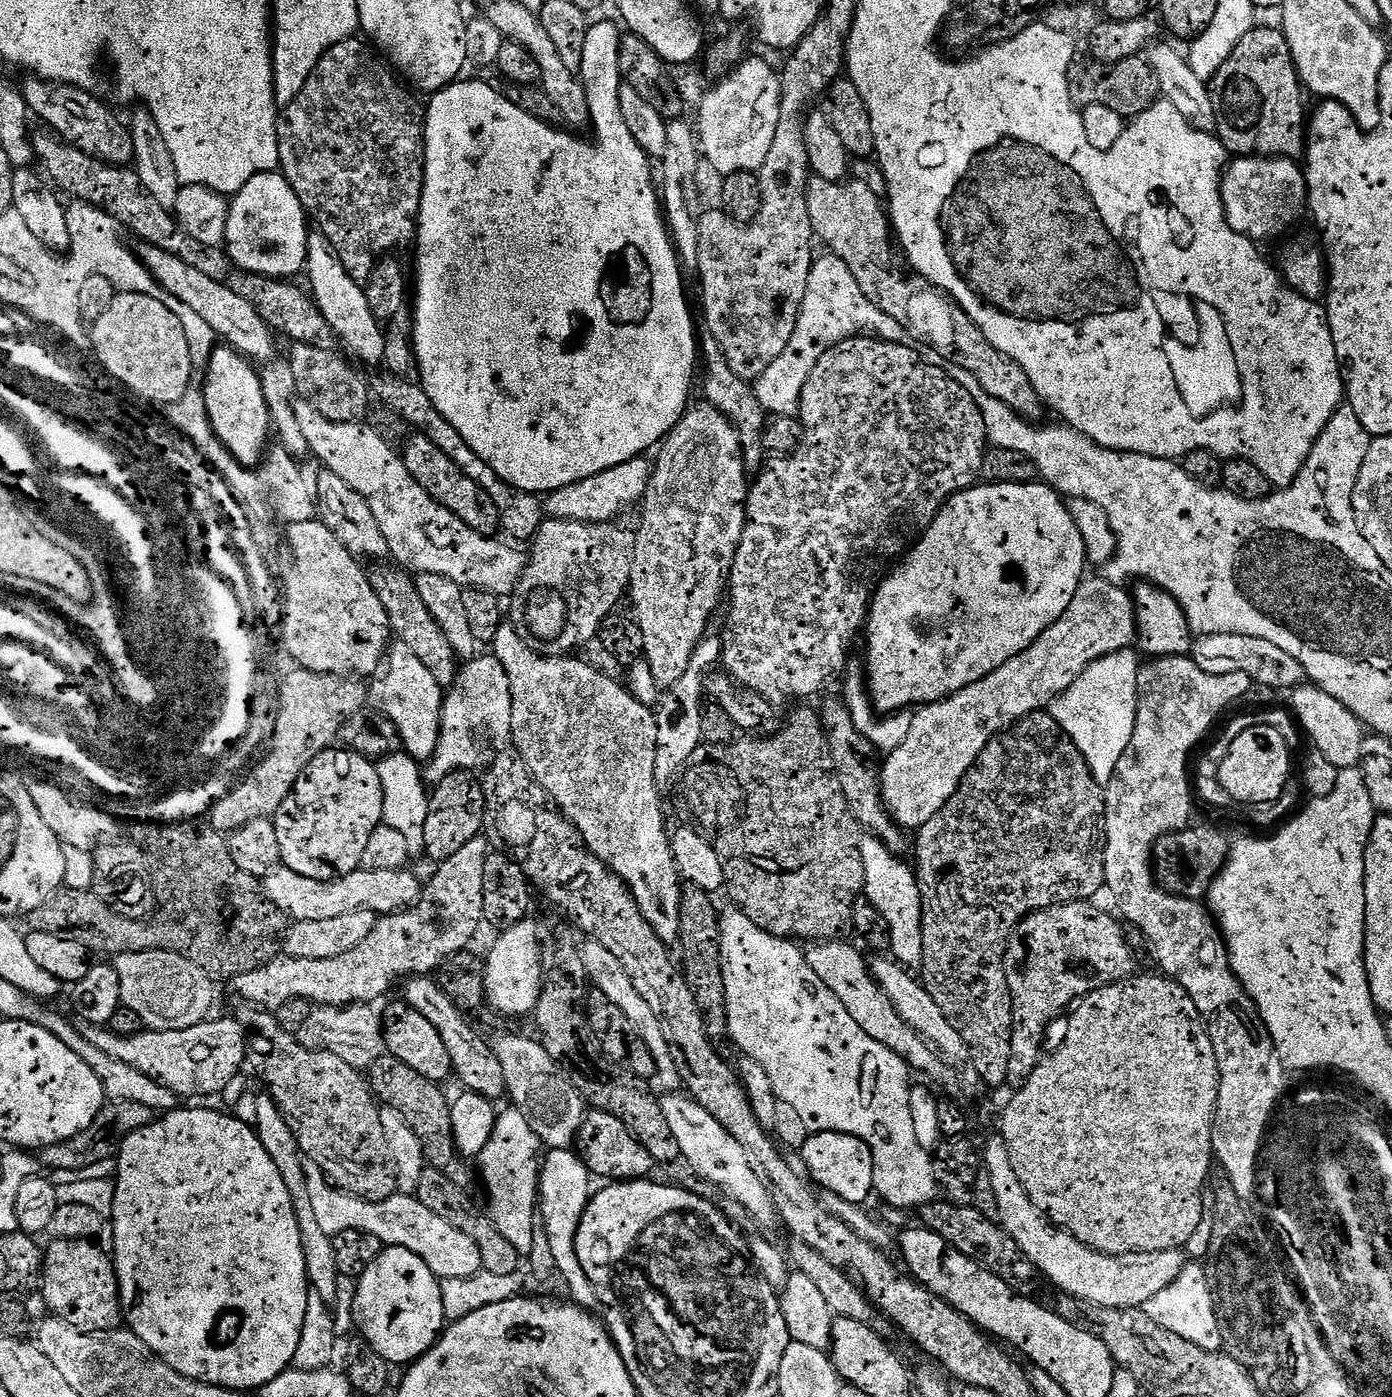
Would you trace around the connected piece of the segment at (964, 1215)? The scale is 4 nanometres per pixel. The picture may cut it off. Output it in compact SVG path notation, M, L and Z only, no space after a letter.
M933 1202L923 1205L919 1209L919 1223L929 1228L938 1238L942 1238L951 1248L958 1250L966 1258L973 1260L979 1268L985 1268L990 1274L998 1277L1007 1288L1013 1292L1028 1298L1032 1293L1032 1276L1034 1269L1023 1252L1015 1245L1014 1240L1008 1237L996 1224L995 1220L989 1218L976 1206L967 1208L964 1202L948 1202L952 1204L940 1204Z

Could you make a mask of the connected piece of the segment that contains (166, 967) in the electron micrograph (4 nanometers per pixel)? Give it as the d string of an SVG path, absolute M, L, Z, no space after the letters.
M170 951L123 953L115 957L114 969L120 983L121 1005L144 1020L147 1031L186 1030L209 1019L213 985L186 958Z

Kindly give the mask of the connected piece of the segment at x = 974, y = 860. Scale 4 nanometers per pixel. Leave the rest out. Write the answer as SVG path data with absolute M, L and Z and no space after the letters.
M1044 710L1023 716L1012 727L1006 728L1000 735L992 737L992 741L984 747L980 757L972 765L972 769L964 775L958 790L948 799L946 806L942 806L942 810L938 810L938 814L934 814L934 818L930 818L930 822L926 822L915 833L916 873L914 874L914 888L920 895L920 908L926 908L926 892L932 894L932 892L942 892L948 888L950 892L946 892L946 894L942 892L944 910L956 910L956 906L962 906L960 902L966 902L966 900L976 902L980 906L982 904L994 904L994 908L998 910L996 918L1000 922L1018 924L1032 912L1041 911L1055 904L1074 903L1076 900L1091 901L1095 897L1095 892L1104 888L1104 864L1096 864L1096 852L1092 852L1092 828L1095 830L1102 828L1102 806L1096 803L1096 796L1092 796L1092 780L1088 780L1088 774L1091 770L1088 769L1087 772L1084 772L1087 767L1089 766L1083 755L1065 736L1065 732L1060 728L1055 718Z

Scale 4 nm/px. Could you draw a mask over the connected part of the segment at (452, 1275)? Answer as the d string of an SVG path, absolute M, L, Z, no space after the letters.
M333 1188L325 1191L325 1194L312 1196L308 1200L317 1226L315 1229L319 1233L331 1238L338 1233L355 1230L383 1247L410 1250L420 1256L432 1275L441 1281L464 1280L481 1269L479 1250L470 1246L468 1238L442 1218L428 1212L413 1195L395 1194L384 1201L368 1202Z

